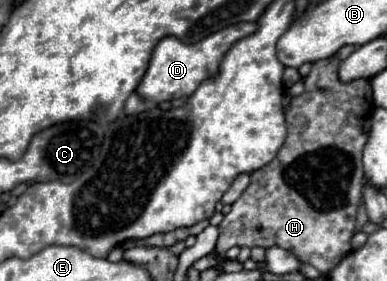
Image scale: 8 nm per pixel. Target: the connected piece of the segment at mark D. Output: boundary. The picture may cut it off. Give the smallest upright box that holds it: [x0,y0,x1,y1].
[137,23,257,103]

